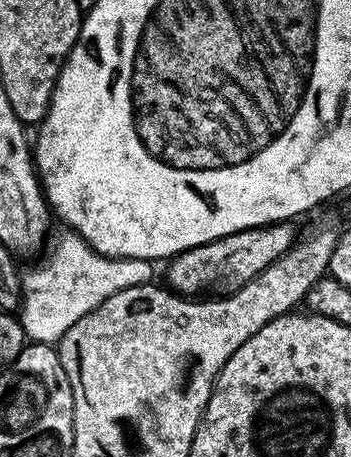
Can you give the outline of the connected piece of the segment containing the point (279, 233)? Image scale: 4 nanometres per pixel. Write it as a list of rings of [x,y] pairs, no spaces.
[[[289,222],[255,226],[251,230],[240,230],[231,236],[216,238],[213,242],[177,254],[168,263],[168,289],[182,296],[205,296],[208,290],[214,290],[212,293],[217,296],[234,294],[294,246],[295,237],[291,227]]]

